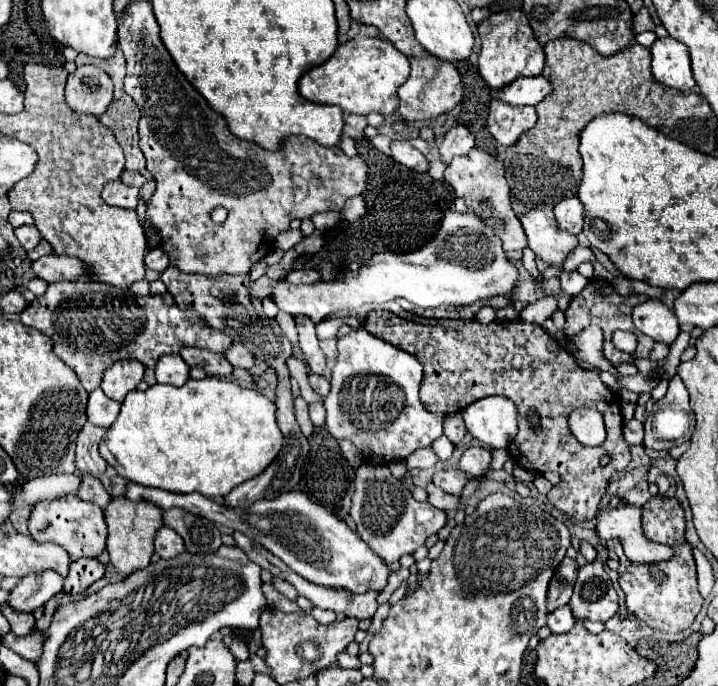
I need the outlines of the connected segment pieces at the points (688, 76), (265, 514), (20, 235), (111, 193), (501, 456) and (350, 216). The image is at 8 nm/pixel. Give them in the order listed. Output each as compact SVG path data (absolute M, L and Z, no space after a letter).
M658 38L652 46L652 74L658 82L678 90L690 90L696 86L696 80L690 70L688 48L672 38Z
M128 484L126 496L136 502L154 502L164 510L168 510L168 506L180 506L184 510L200 514L202 518L208 518L210 522L244 532L256 544L278 556L290 570L318 586L346 590L350 594L364 594L368 590L382 592L388 584L390 568L382 562L382 558L372 554L372 548L354 530L350 530L342 518L312 502L302 492L286 492L280 494L276 500L256 502L252 504L252 508L248 508L248 516L246 510L224 510L222 504L204 498L202 494L168 494L166 490L152 490L148 486Z
M20 226L20 228L16 228L16 238L20 240L22 248L26 252L30 252L40 242L40 232L36 226Z
M120 180L108 182L102 190L102 198L106 204L118 206L118 208L136 208L138 204L138 188L122 184Z
M506 448L493 450L492 454L492 462L488 471L503 469L505 462L511 458Z
M360 196L348 198L348 202L346 202L344 210L342 210L342 218L354 222L356 218L362 218L362 216L364 216L364 200Z

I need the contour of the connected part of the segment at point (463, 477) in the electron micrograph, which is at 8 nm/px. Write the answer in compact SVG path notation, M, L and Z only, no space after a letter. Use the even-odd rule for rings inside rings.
M438 470L432 478L432 482L442 488L444 492L448 494L454 494L454 496L460 496L462 494L462 488L468 480L472 478L478 478L478 476L472 476L468 472L462 472L462 470Z

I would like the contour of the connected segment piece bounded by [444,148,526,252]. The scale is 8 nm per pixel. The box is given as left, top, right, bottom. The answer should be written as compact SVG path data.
M474 148L472 154L454 158L446 168L444 178L456 190L456 196L464 198L470 212L476 212L480 218L486 218L484 222L492 226L492 230L496 230L496 236L502 240L506 252L526 248L526 234L510 206L510 188L504 178L504 166L496 156Z

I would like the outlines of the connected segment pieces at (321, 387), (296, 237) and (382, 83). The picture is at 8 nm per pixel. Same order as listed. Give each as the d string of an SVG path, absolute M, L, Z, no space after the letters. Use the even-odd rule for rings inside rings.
M308 374L308 382L310 386L320 394L320 396L326 396L328 390L330 390L330 382L324 378L324 376L318 376L318 374Z
M288 230L288 232L280 234L280 238L276 238L276 246L282 250L292 250L300 240L302 240L300 230Z
M356 36L336 48L336 52L322 66L308 70L298 90L306 100L318 104L336 104L346 114L394 114L398 106L398 88L410 74L408 58L384 38Z

